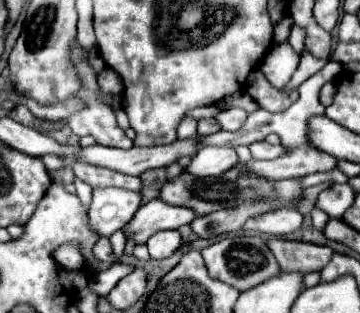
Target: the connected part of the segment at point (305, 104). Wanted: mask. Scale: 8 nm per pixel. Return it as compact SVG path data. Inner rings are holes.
M329 62L323 70L319 70L315 76L311 76L311 78L305 80L299 86L299 98L291 105L291 108L287 108L285 112L279 112L279 114L271 114L271 112L259 108L257 112L253 112L253 114L247 116L245 124L239 130L235 130L235 132L221 130L221 132L215 132L211 136L205 136L203 138L203 146L209 146L209 144L211 146L219 146L219 144L223 144L223 146L241 146L241 144L249 146L253 142L265 140L269 134L277 134L281 138L281 144L285 148L297 148L297 146L303 146L303 144L311 146L311 140L309 140L309 120L313 116L325 116L325 108L319 102L319 90L321 90L323 84L327 84L339 72L341 72L341 64L339 62Z

